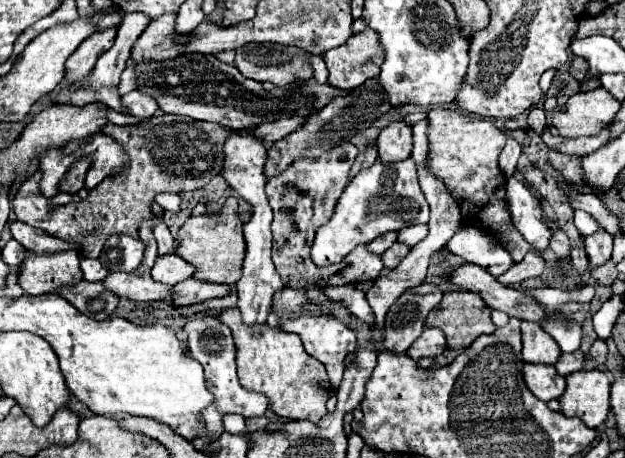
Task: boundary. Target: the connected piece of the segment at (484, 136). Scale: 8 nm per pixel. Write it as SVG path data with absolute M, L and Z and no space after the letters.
M429 110L429 170L439 176L449 188L455 202L461 206L463 224L477 226L485 232L503 230L507 238L507 250L513 254L515 262L521 262L523 256L533 250L525 238L511 224L511 216L505 202L505 174L501 172L497 158L505 146L505 132L495 128L489 120L477 116L463 116L457 110Z

